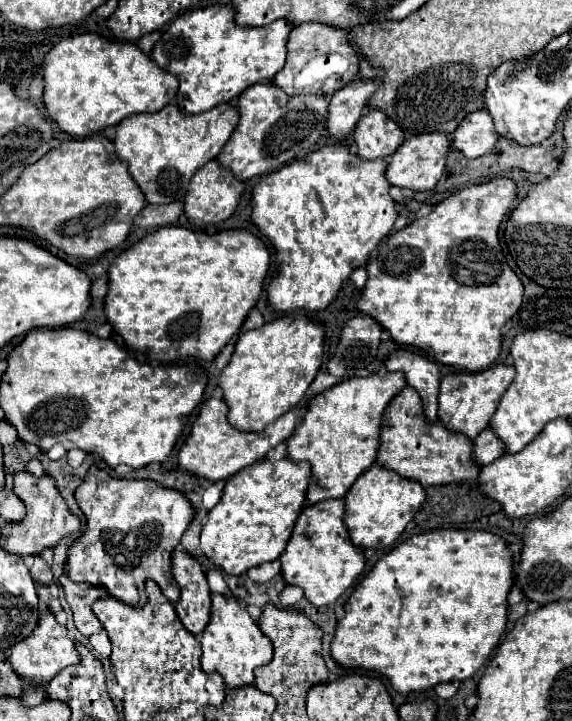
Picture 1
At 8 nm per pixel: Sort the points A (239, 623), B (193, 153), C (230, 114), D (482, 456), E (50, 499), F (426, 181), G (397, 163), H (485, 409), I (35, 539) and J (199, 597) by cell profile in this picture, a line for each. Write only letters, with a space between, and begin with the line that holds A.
A
B C
D
E I
F G
H
J

